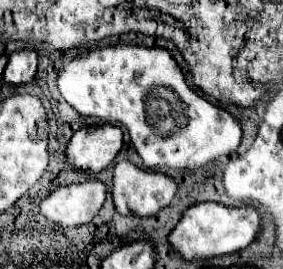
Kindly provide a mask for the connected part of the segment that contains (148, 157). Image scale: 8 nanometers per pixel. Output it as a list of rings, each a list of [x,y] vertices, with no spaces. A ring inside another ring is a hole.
[[[105,46],[93,52],[87,52],[79,58],[73,58],[65,64],[57,78],[59,90],[63,98],[81,114],[103,118],[111,124],[121,124],[129,132],[129,140],[135,152],[141,156],[145,168],[177,168],[177,170],[197,170],[205,164],[217,160],[223,154],[231,154],[237,150],[241,142],[241,126],[239,122],[225,112],[223,108],[207,102],[199,94],[195,94],[175,64],[171,54],[163,48],[143,48],[143,46]]]

